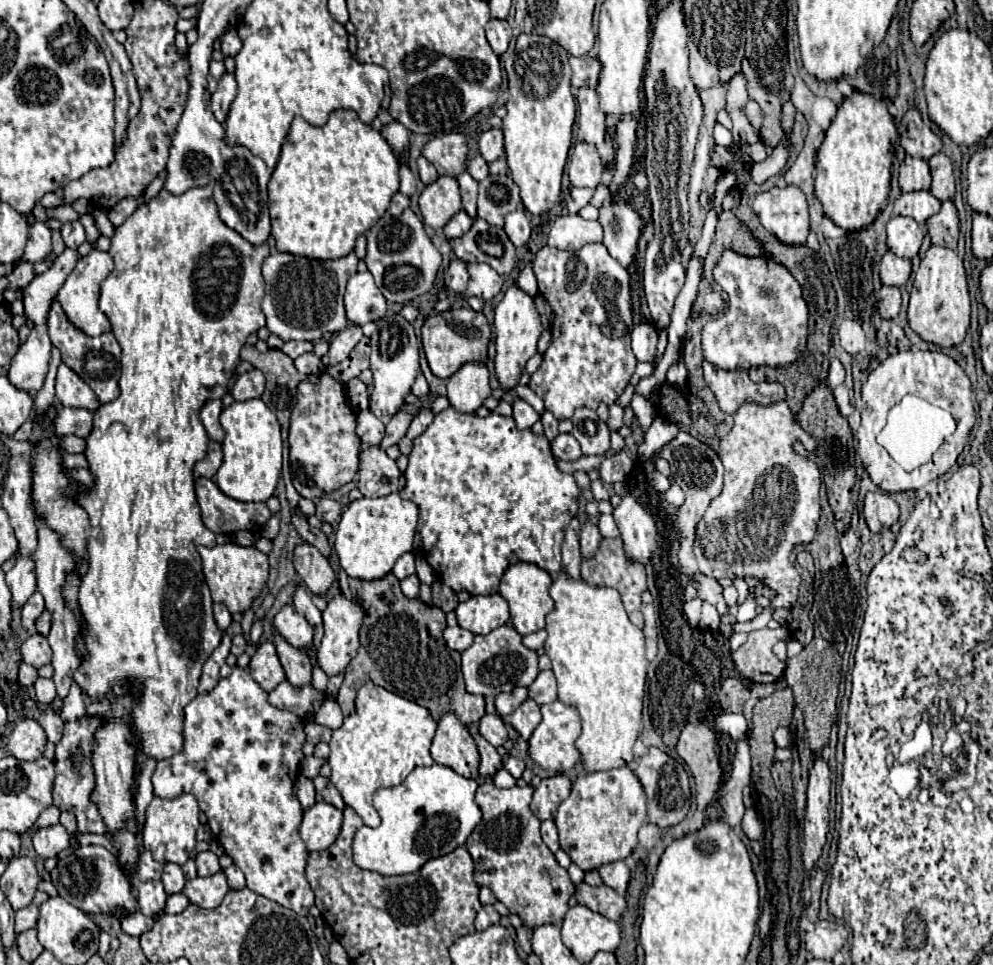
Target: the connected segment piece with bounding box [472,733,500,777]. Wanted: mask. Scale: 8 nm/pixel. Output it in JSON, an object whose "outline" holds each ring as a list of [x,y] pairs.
{"outline":[[[472,733],[476,745],[478,745],[478,751],[480,751],[480,775],[482,777],[488,777],[488,775],[494,775],[500,767],[500,755],[496,753],[496,749],[480,735],[480,733]]]}

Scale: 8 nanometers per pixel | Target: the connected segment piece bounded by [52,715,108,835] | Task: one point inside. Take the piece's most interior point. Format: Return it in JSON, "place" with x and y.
{"place":[74,782]}

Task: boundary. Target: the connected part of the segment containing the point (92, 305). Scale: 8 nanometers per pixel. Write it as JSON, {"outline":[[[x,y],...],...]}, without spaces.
{"outline":[[[92,249],[84,259],[80,259],[80,261],[76,263],[76,267],[74,267],[72,273],[66,277],[62,289],[60,289],[58,297],[56,297],[58,303],[62,305],[68,321],[70,321],[76,329],[84,331],[84,333],[90,335],[90,337],[96,337],[96,335],[100,335],[100,333],[110,331],[110,321],[108,321],[108,317],[106,317],[106,315],[100,311],[100,307],[98,307],[98,297],[100,297],[100,283],[112,273],[112,269],[114,269],[112,257],[110,257],[108,253],[104,253],[104,251]]]}

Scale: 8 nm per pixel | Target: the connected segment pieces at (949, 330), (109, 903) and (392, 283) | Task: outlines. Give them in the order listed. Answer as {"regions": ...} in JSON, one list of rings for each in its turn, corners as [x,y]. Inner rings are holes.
{"regions":[[[[932,245],[922,257],[910,291],[908,323],[924,341],[938,347],[954,347],[964,341],[970,327],[970,297],[966,285],[966,271],[956,251]]],[[[98,845],[80,847],[72,855],[60,859],[50,875],[54,887],[58,889],[58,895],[84,913],[88,911],[92,915],[100,915],[100,913],[110,915],[118,907],[126,909],[128,915],[136,911],[136,899],[132,895],[130,879],[118,867],[114,853],[110,853],[106,847],[98,847]]],[[[406,209],[400,217],[384,215],[366,235],[366,265],[368,271],[374,275],[378,289],[384,293],[386,301],[390,303],[406,303],[416,299],[422,293],[428,293],[434,285],[438,267],[442,263],[442,255],[432,245],[430,237],[426,235],[422,221],[414,215],[412,209]]]]}

